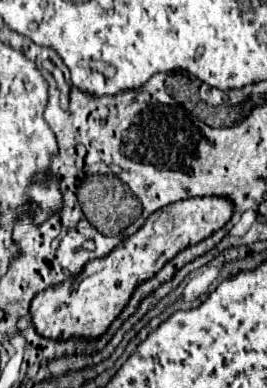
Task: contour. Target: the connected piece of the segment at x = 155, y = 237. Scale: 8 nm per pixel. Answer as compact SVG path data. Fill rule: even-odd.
M222 196L186 198L186 200L178 200L174 204L168 204L160 210L156 210L154 214L148 216L144 226L136 234L132 234L122 246L116 246L110 254L84 264L82 272L72 276L72 280L60 282L60 284L56 284L52 288L46 288L46 290L42 290L34 296L32 306L30 306L30 316L32 316L32 322L38 330L38 334L46 336L46 338L54 338L54 340L98 338L100 334L106 332L106 328L112 324L112 320L128 304L128 300L130 300L130 296L132 296L132 292L138 284L142 284L144 280L154 276L168 260L172 260L186 246L198 244L204 238L208 238L212 232L220 230L230 220L230 216L232 216L232 200L222 198Z

